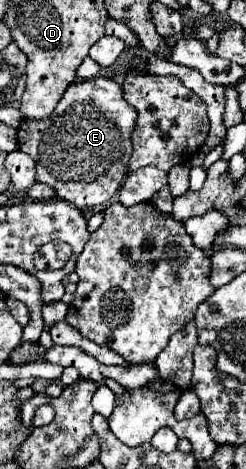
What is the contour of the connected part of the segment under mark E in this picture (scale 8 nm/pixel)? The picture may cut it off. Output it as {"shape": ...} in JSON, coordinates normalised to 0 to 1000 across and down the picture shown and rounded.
{"shape":[[[382,164],[358,173],[309,173],[268,190],[220,241],[171,258],[89,254],[73,271],[73,318],[106,322],[146,343],[146,386],[220,403],[228,420],[293,433],[301,441],[382,441],[439,433],[480,412],[512,369],[520,339],[537,330],[537,279],[553,271],[553,232],[496,207],[496,186],[439,164]]]}

